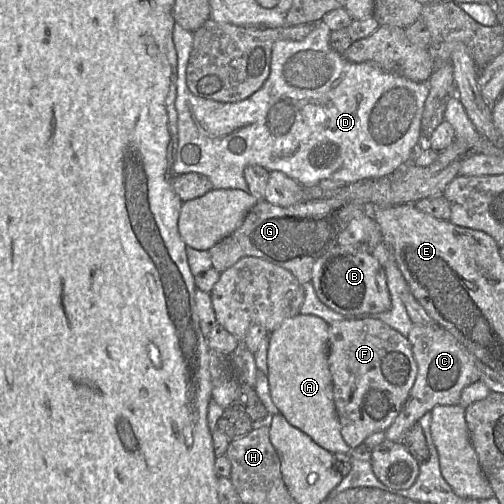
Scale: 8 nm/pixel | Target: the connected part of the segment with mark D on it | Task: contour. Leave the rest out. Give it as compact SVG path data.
M319 21L303 39L276 40L271 50L270 73L263 86L247 99L223 103L195 96L188 89L186 70L193 33L175 22L177 147L173 174L197 173L207 177L213 189L248 192L244 169L249 165L262 166L268 172L283 172L300 185L309 186L325 179L351 184L381 178L408 163L420 135L424 104L429 94L428 83L411 81L371 63L348 61L331 47L331 32L323 21Z

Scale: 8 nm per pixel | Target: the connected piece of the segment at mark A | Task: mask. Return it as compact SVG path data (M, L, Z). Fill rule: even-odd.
M311 314L286 319L269 334L267 348L267 373L273 403L286 420L298 428L325 450L350 454L351 447L344 441L333 398L333 383L328 365L328 324Z

